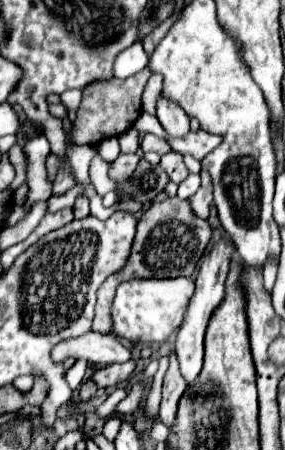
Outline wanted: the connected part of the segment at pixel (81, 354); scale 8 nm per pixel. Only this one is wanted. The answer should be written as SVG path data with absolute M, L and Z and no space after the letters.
M84 334L80 338L66 340L58 344L52 352L54 360L64 358L76 358L76 360L88 360L92 366L108 366L114 362L126 362L130 360L130 350L112 334Z

